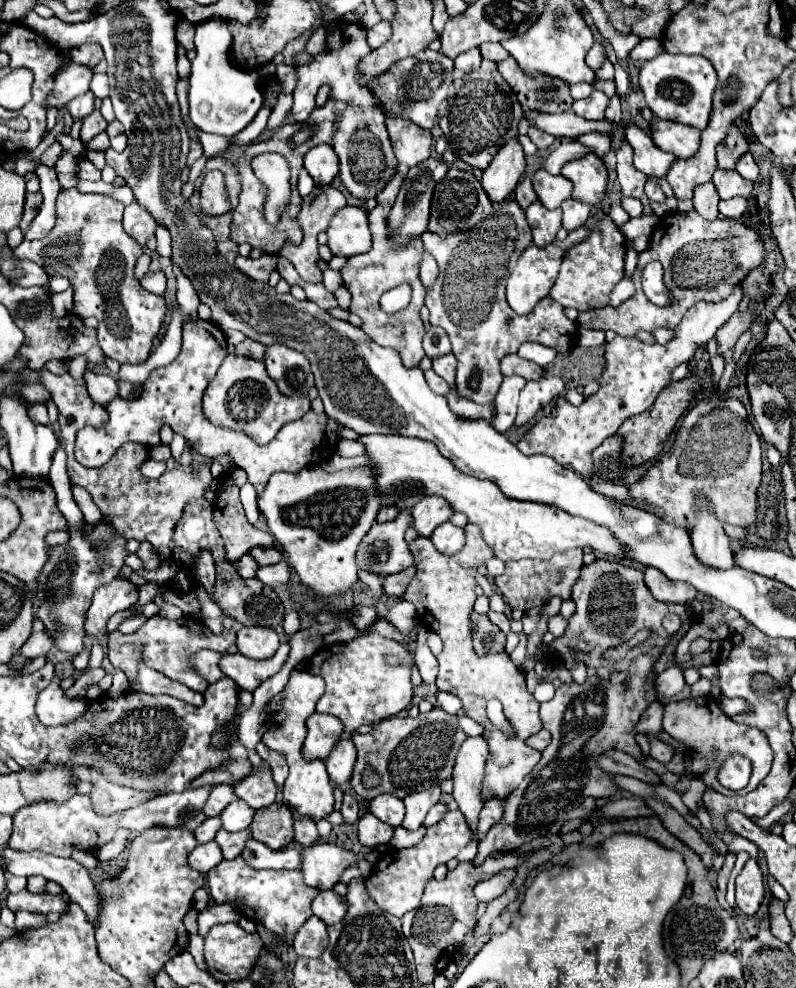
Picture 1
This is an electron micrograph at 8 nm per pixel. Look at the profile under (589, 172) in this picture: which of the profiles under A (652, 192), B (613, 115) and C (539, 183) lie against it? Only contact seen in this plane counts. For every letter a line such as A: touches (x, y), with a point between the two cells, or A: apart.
A: apart
B: apart
C: touches (571, 182)

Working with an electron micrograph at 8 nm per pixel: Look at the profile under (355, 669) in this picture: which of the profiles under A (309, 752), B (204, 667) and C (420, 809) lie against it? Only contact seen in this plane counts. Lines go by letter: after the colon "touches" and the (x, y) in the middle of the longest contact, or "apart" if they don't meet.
A: touches (333, 716)
B: apart
C: apart

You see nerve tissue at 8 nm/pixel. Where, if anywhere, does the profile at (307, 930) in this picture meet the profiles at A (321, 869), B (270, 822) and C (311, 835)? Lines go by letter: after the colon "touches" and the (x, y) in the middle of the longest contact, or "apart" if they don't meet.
A: apart
B: apart
C: apart

